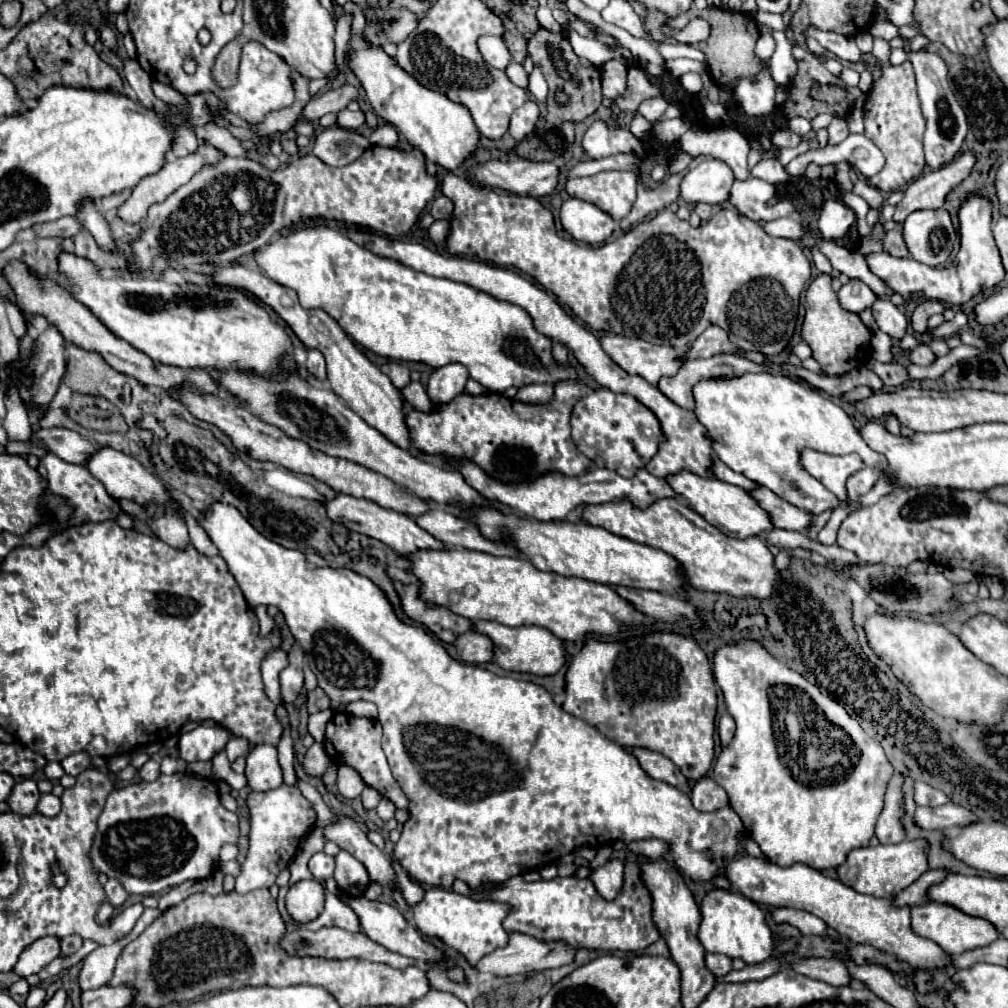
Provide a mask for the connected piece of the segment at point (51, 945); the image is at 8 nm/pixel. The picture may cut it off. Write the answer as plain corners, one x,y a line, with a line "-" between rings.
48,935
44,939
36,939
30,947
22,951
18,963
14,965
14,973
18,977
28,977
46,967
52,959
60,955
60,939

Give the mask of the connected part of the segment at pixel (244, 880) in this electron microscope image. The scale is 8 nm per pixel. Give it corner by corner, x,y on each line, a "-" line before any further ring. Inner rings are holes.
282,783
278,789
264,791
264,793
250,793
246,799
248,811
250,811
250,841
248,841
248,853
246,861
242,865
240,875
236,877
236,891
248,893
260,887
270,887
278,873
290,865
290,861
296,857
300,843
304,835
316,825
316,811
308,799
302,797
302,793

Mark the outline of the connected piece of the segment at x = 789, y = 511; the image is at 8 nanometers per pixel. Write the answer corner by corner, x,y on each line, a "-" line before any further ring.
756,487
748,491
752,499
768,513
772,527
776,529
790,529
790,531
804,531
812,523
812,515
790,505
788,501
780,499
776,493
768,491
766,487

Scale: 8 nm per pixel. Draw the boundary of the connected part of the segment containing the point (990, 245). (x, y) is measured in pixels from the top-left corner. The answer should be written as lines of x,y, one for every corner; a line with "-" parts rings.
970,193
958,209
960,221
960,251
950,267
928,267
910,257
898,259
882,253
866,255
870,271
880,277
894,293
902,295
904,299
912,299
912,293
920,293
924,299
936,299
950,305
962,305
982,289
990,289
1004,279
1004,267
1000,261
998,247
992,237
992,201
982,193

